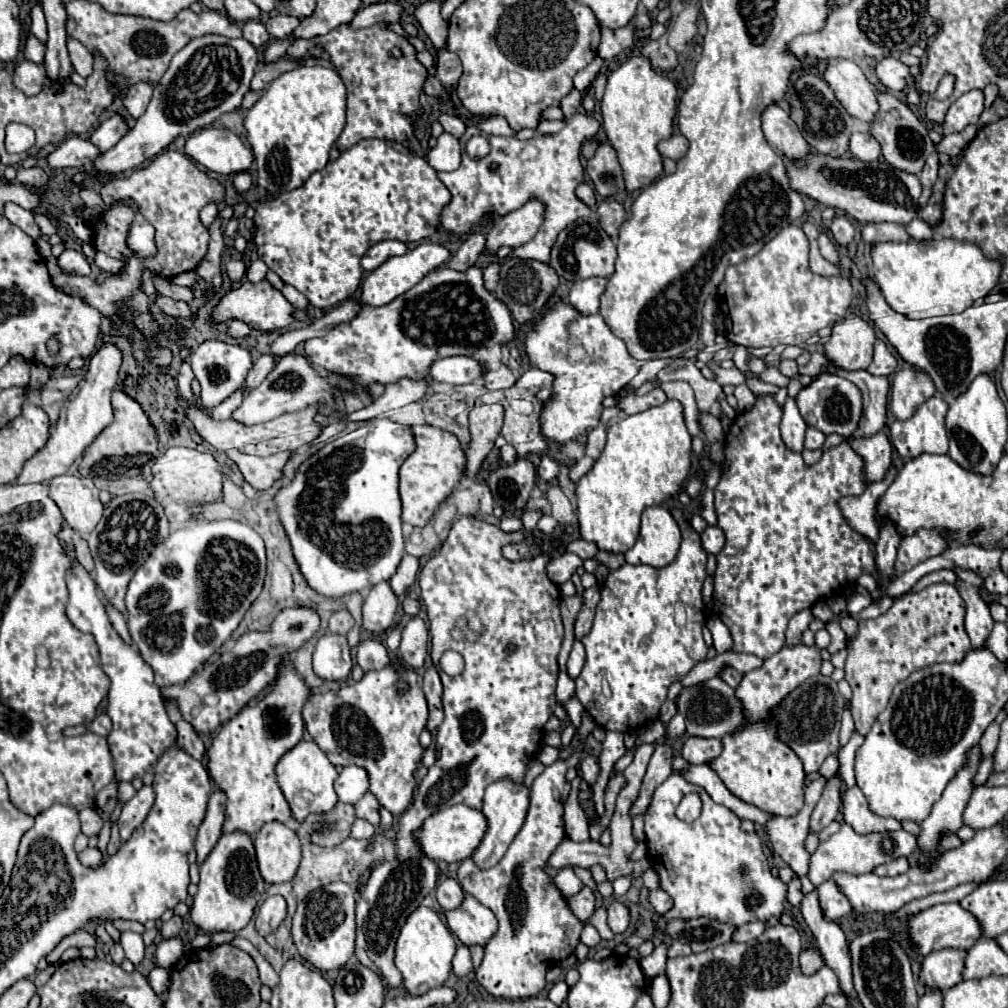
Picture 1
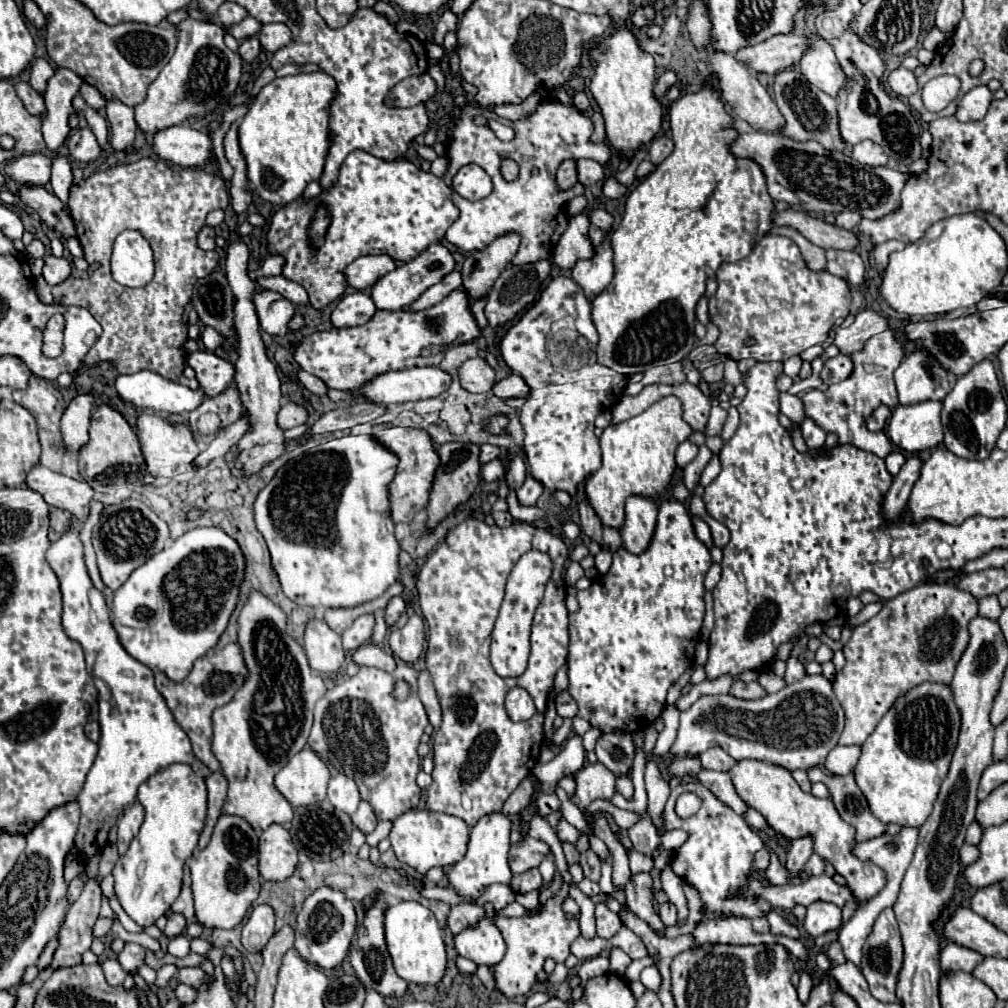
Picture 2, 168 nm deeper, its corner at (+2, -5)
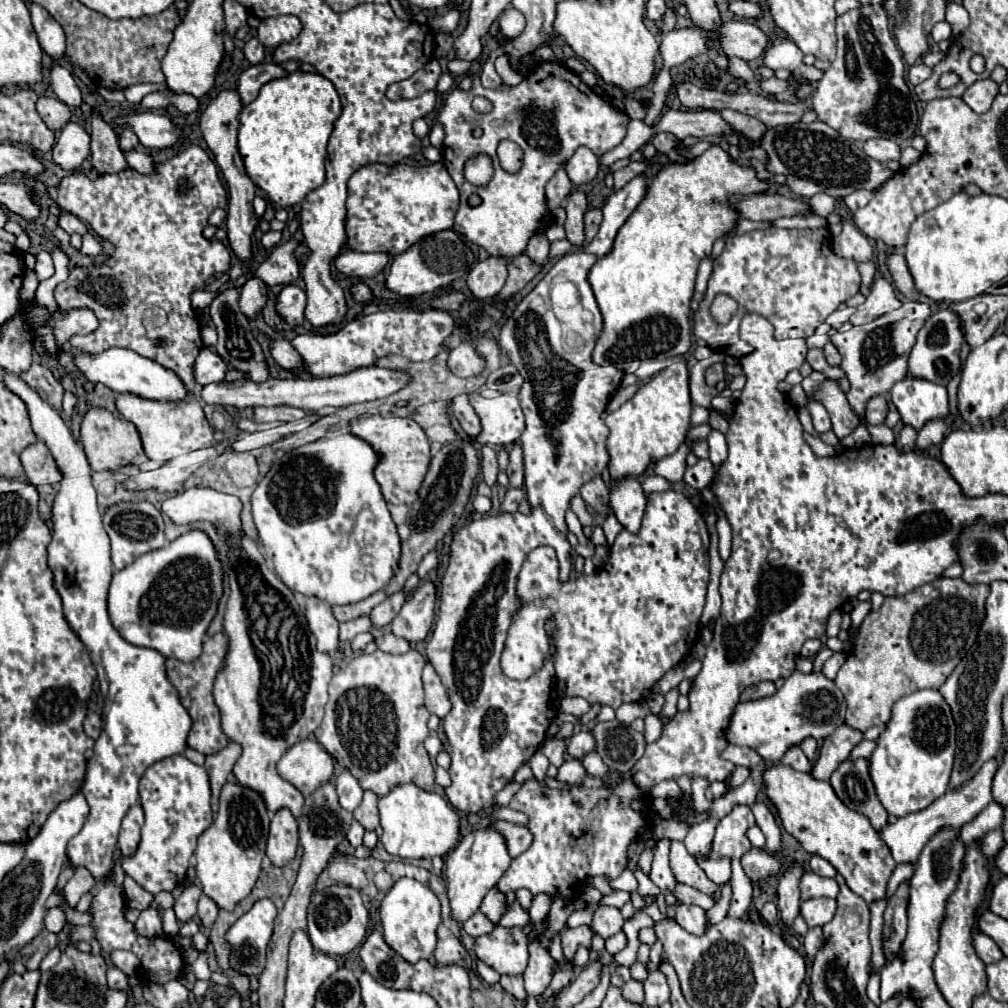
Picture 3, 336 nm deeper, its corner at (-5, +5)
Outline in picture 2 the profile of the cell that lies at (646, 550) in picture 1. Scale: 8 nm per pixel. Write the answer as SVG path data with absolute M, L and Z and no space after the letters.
M630 496L626 500L626 524L622 528L624 548L632 554L648 550L658 522L658 506L650 498Z

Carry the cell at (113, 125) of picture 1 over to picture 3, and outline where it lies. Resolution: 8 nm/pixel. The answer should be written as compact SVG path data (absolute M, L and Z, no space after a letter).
M67 122L67 126L61 130L59 140L53 146L53 162L59 164L63 170L71 172L77 170L83 160L89 156L89 144L91 136L79 122Z

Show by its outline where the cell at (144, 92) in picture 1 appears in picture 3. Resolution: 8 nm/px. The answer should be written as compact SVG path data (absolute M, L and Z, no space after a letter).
M123 130L123 132L119 134L119 148L121 148L123 152L133 150L137 144L139 144L139 142L137 142L137 136L135 136L131 130Z

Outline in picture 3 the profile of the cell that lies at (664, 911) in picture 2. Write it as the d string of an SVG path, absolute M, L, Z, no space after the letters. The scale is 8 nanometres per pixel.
M679 904L677 906L677 914L675 914L675 922L685 928L687 932L695 934L695 936L701 936L707 932L709 928L709 920L707 920L707 912L699 906L685 906L685 904Z

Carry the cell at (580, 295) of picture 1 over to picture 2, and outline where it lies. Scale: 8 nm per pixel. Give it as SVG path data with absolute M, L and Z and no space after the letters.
M602 244L596 248L598 256L594 260L580 260L572 268L572 280L584 290L584 296L592 302L612 280L614 266L612 266L612 250L610 244Z

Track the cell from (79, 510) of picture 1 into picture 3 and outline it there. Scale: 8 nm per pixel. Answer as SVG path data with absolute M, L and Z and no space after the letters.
M41 440L27 446L21 452L21 464L23 464L23 470L27 474L27 480L33 486L39 486L39 484L45 484L45 482L57 484L61 480L61 474L59 474L55 462L53 462L53 456Z

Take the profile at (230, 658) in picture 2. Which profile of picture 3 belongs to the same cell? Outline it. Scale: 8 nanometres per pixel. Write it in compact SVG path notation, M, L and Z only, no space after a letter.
M219 632L219 634L207 636L203 640L203 652L201 652L201 656L197 660L193 660L193 662L179 662L175 658L167 658L167 662L165 662L167 678L177 688L181 704L185 706L185 710L189 712L189 716L193 720L191 732L187 736L187 746L195 748L201 754L215 754L217 750L221 750L221 746L225 746L225 742L229 742L229 738L221 730L221 720L215 718L215 706L211 706L211 688L213 688L217 672L223 666L225 646L227 646L225 636Z

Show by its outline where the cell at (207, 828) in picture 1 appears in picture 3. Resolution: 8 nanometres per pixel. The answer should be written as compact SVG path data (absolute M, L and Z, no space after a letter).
M229 740L229 744L225 748L221 748L219 752L205 758L205 768L207 768L209 780L211 780L211 808L213 808L213 812L217 812L219 790L231 778L233 766L239 756L241 756L241 746L237 742Z

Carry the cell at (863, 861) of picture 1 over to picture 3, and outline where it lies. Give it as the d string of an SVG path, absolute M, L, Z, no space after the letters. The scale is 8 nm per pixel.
M989 760L985 762L979 772L963 782L957 788L949 788L941 798L937 798L937 802L933 802L933 806L917 812L917 814L907 814L905 818L899 818L895 824L885 826L885 830L881 830L881 840L887 842L887 846L891 848L891 854L895 858L895 862L915 862L923 850L923 846L943 828L959 828L967 822L971 822L989 802L993 802L991 796L991 782L993 782L993 774L997 770L997 760Z

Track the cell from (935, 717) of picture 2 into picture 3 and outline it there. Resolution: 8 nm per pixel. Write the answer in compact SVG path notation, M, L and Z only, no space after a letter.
M917 690L895 702L893 714L887 730L879 736L877 748L869 758L869 770L873 784L877 788L877 796L883 808L893 816L907 816L909 812L919 812L927 808L933 800L945 794L949 788L949 776L955 758L955 734L953 734L953 718L949 706L937 690Z

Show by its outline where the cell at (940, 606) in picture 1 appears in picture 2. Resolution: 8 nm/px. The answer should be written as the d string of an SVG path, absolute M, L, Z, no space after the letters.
M926 582L898 594L892 600L886 600L884 608L874 618L856 626L852 630L850 640L844 644L846 666L842 668L842 672L836 674L832 682L834 694L840 700L845 714L844 732L838 744L842 746L864 744L864 740L874 732L882 716L890 710L894 700L902 696L902 692L910 690L912 686L918 686L922 682L950 684L956 664L968 646L968 622L976 614L978 614L978 602L972 594L954 588L954 584L950 582L946 584Z

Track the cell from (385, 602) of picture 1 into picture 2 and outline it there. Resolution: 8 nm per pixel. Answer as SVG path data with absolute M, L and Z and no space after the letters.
M364 614L364 616L358 616L354 620L354 624L342 634L342 642L344 642L344 648L346 650L356 650L360 648L362 644L366 644L372 636L372 630L374 630L374 614Z

